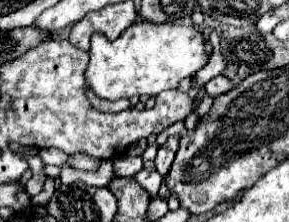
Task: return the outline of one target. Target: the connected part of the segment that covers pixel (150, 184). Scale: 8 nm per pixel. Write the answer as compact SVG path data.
M141 170L141 172L137 172L135 180L137 180L151 196L157 194L157 190L159 190L159 186L161 186L161 182L163 182L163 178L159 176L157 170Z

